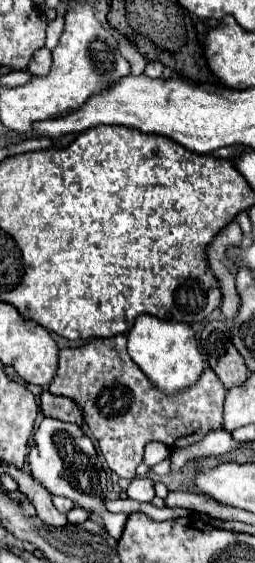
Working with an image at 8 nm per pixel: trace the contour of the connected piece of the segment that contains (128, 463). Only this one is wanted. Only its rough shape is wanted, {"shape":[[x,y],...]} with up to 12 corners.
{"shape":[[125,334],[59,350],[49,392],[83,408],[107,466],[133,480],[147,442],[223,428],[213,370],[159,394]]}

